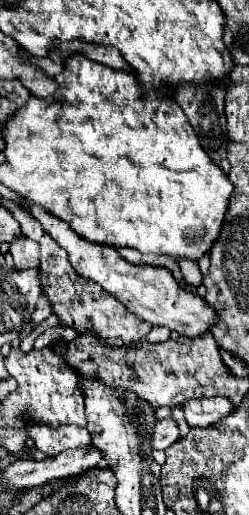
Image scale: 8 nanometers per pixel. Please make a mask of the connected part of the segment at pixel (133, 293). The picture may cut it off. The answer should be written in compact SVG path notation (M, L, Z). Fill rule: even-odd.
M19 200L17 206L25 208L31 212L31 216L43 226L43 230L69 254L71 266L77 270L77 274L95 280L101 284L109 294L113 294L125 308L133 314L137 314L141 320L153 324L153 326L167 326L169 330L179 332L181 336L187 338L197 338L203 332L209 330L209 326L215 322L217 314L213 308L205 304L197 294L185 292L179 288L179 282L173 278L173 274L167 268L157 268L157 266L147 266L147 264L129 264L115 248L111 246L95 246L91 242L85 242L81 236L77 236L67 222L61 218L53 216L45 208L29 202L29 200Z

